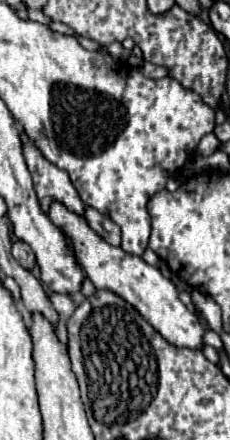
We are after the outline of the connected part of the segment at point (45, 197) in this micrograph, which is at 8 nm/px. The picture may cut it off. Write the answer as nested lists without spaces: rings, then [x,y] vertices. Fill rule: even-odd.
[[[32,141],[24,143],[24,157],[28,163],[28,171],[32,173],[34,179],[34,189],[40,201],[40,207],[44,213],[50,211],[50,203],[58,199],[68,211],[74,211],[76,215],[86,213],[86,205],[82,203],[78,191],[70,183],[70,177],[66,171],[54,167],[48,159],[42,157],[42,153],[32,145]]]

